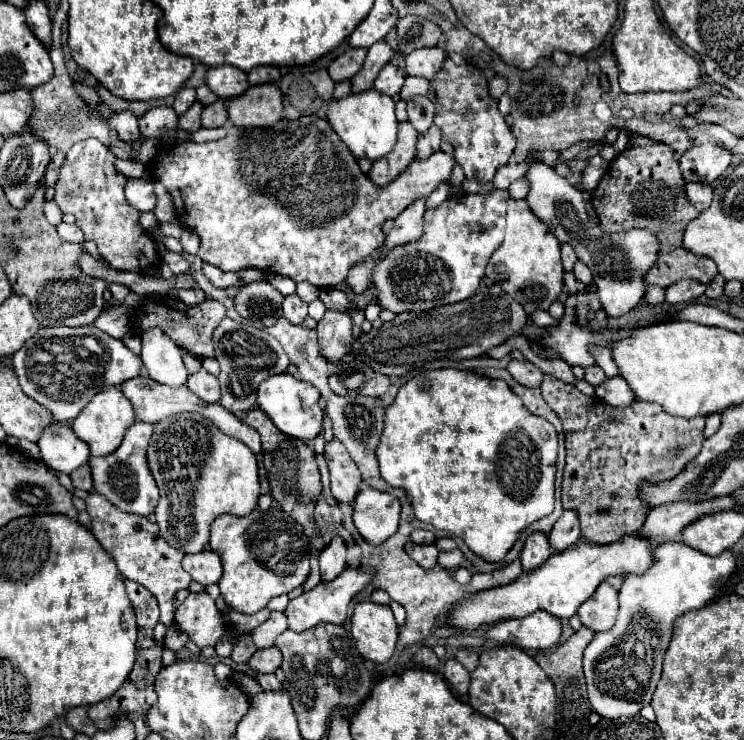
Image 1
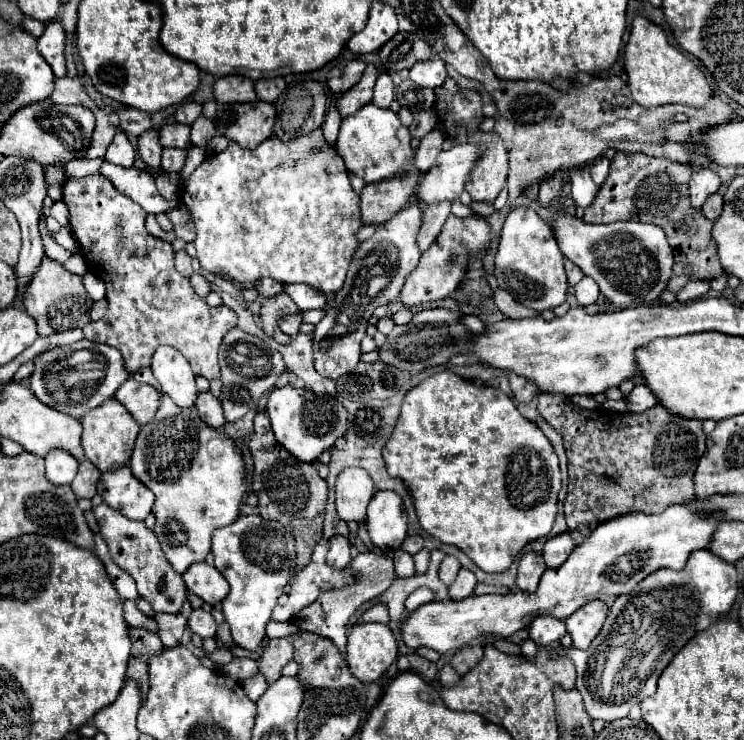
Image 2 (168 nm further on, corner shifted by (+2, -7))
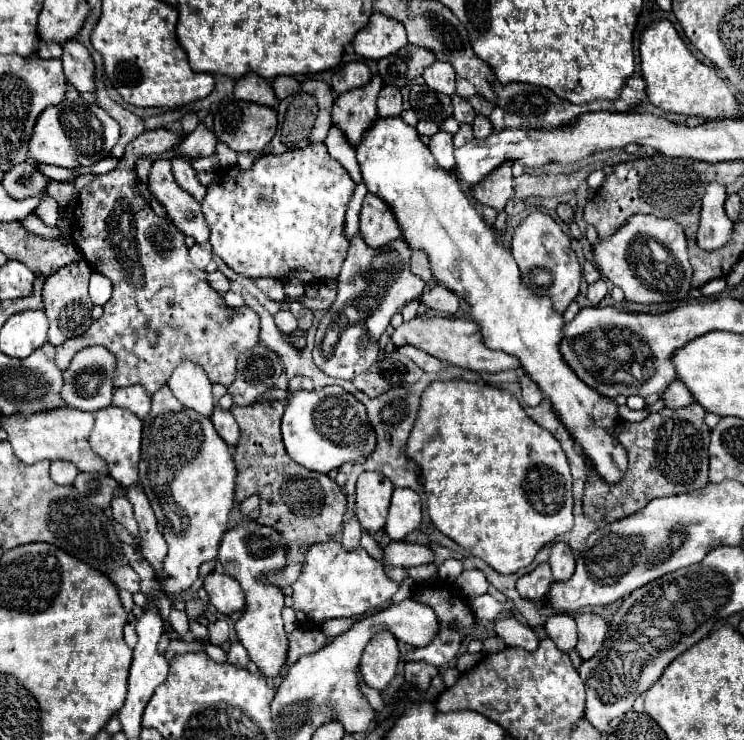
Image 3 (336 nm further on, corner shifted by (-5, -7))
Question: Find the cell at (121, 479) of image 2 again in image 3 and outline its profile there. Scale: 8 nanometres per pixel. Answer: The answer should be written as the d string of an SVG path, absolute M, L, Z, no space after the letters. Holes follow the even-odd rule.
M139 485L127 487L127 497L133 503L135 517L139 523L139 549L145 561L151 563L151 567L165 579L161 573L163 557L167 555L167 543L163 535L157 531L157 519L153 515L153 509L149 505L149 499L145 499L145 493Z

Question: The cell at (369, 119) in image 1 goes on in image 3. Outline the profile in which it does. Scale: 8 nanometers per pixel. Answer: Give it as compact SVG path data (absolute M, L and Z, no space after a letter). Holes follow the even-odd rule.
M401 117L377 119L373 127L365 133L361 145L357 147L357 161L361 165L363 181L369 193L381 197L391 207L409 249L419 249L427 253L435 281L439 281L445 289L449 289L459 297L459 309L465 315L469 315L469 319L473 319L473 323L479 327L483 343L489 349L505 351L517 357L525 373L539 385L541 393L551 401L555 415L561 419L563 427L569 431L573 441L583 449L585 457L599 473L599 477L603 481L609 481L609 485L621 481L627 469L627 453L625 447L615 437L615 425L619 419L615 401L601 397L601 393L597 393L595 389L589 389L589 385L585 385L567 365L567 361L561 357L559 343L561 337L565 337L563 317L553 309L549 297L541 297L533 293L529 287L525 287L511 251L503 247L501 237L493 231L491 225L483 221L477 209L471 205L455 173L445 171L437 165L429 147L419 139L415 127L407 125Z

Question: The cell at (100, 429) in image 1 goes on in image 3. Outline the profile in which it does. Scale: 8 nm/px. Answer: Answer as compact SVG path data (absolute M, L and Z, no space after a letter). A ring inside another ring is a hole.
M111 405L95 413L95 427L89 437L91 447L95 449L97 455L105 457L111 477L123 487L137 483L137 465L141 457L141 431L143 431L141 419L137 419L137 415L129 413L127 409Z

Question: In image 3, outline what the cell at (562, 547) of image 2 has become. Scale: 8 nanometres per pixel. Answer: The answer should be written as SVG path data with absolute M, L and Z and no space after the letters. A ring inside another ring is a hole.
M555 543L551 547L551 573L555 581L567 581L575 571L575 555L565 543Z

